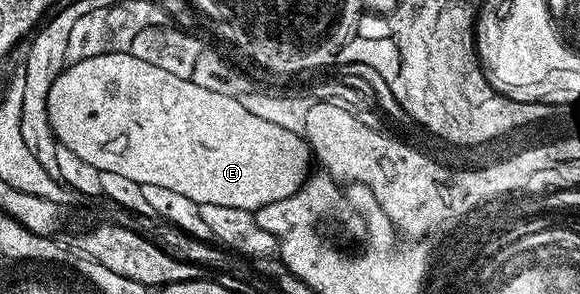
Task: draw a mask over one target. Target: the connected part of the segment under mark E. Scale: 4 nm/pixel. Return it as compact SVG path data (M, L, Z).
M122 51L121 53L105 53L101 57L89 57L85 61L73 64L64 69L57 77L50 89L49 95L49 111L51 127L55 132L55 136L58 142L64 147L68 147L74 151L83 161L89 161L89 165L93 165L97 170L109 173L117 173L120 177L129 177L132 181L137 181L140 185L162 185L164 189L174 189L176 193L183 194L184 197L189 197L191 201L198 204L208 203L209 205L225 205L230 208L243 209L247 211L256 212L260 207L269 205L273 201L281 201L283 198L289 198L291 196L298 196L303 190L303 182L307 179L307 155L309 159L309 147L305 142L302 134L290 131L287 128L283 128L281 125L273 124L270 121L262 120L261 117L253 117L253 113L249 113L249 109L245 109L245 105L238 98L233 96L223 96L221 93L213 93L209 88L203 88L194 78L182 79L177 77L173 73L165 73L165 69L157 69L157 65L149 65L149 61L141 61L137 57L133 57L130 53Z

